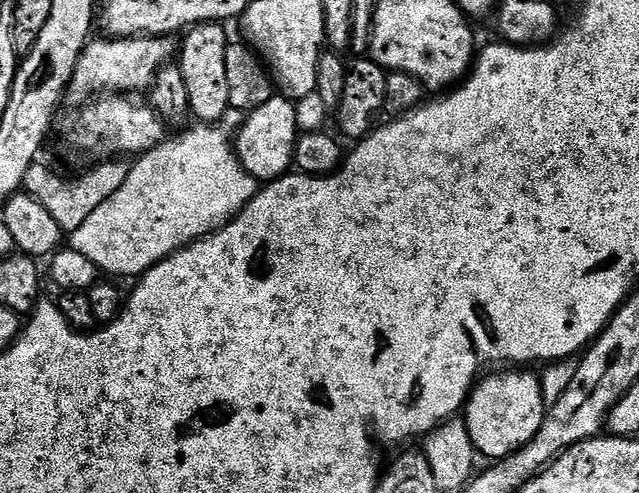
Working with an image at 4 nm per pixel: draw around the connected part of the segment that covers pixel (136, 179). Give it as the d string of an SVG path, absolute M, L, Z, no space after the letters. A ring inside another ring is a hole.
M231 108L215 124L199 123L194 127L196 129L183 131L188 133L181 134L176 141L164 139L155 149L142 154L132 164L125 183L81 227L69 233L69 248L81 251L81 255L87 256L89 263L93 263L104 274L138 279L179 249L201 237L208 237L210 233L216 233L231 222L261 188L260 182L243 170L233 144L241 128L241 114L239 110Z

